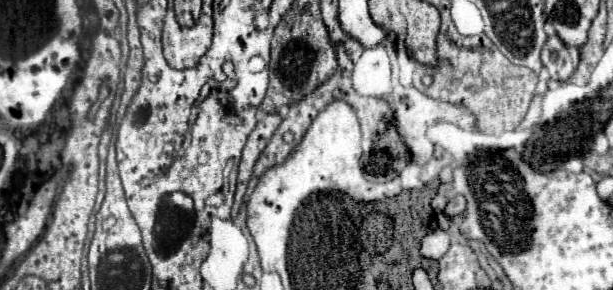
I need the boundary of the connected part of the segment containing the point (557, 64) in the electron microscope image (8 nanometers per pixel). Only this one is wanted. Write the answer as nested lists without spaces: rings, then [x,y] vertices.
[[[557,35],[547,39],[541,51],[541,61],[549,77],[555,81],[567,81],[573,75],[573,61],[569,57],[569,49],[563,45],[563,41]]]

